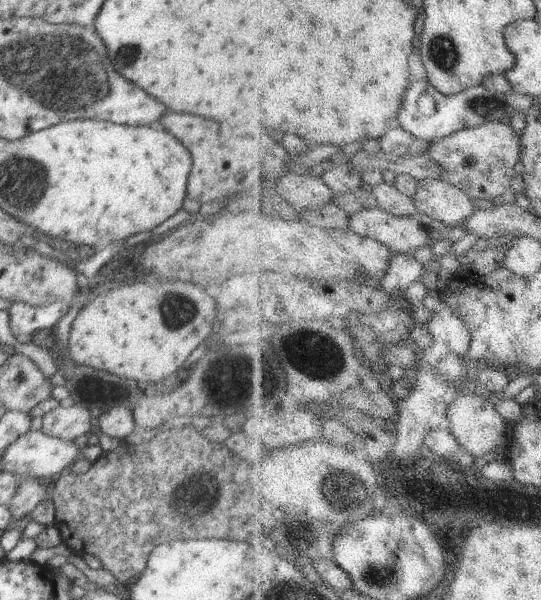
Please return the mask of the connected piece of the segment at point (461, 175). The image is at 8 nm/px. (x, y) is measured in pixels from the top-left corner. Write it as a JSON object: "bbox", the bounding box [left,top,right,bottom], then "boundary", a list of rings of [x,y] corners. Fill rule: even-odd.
{"bbox":[425,121,523,203],"boundary":[[[494,121],[473,129],[460,130],[439,139],[425,156],[442,166],[444,181],[458,186],[474,200],[492,200],[500,203],[504,202],[512,191],[522,149],[523,138],[510,123]]]}

